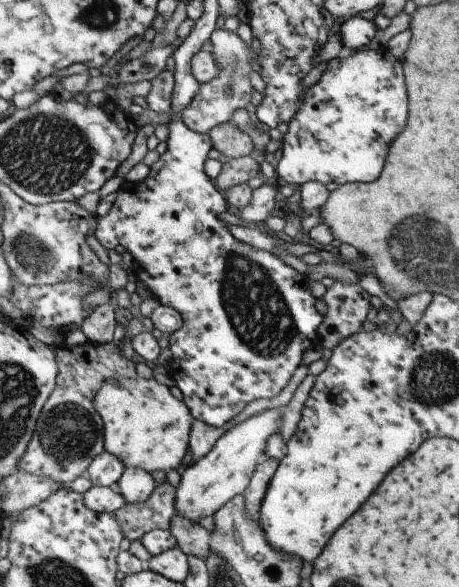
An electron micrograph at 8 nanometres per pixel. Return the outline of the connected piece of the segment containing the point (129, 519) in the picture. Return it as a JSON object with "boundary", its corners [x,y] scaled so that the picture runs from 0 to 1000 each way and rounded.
{"boundary":[[[366,819],[340,828],[329,848],[309,857],[277,857],[246,877],[283,923],[312,918],[338,901],[373,905],[383,877],[386,831]]]}

